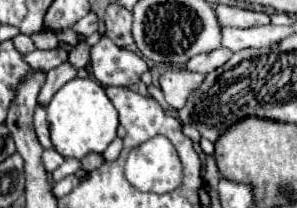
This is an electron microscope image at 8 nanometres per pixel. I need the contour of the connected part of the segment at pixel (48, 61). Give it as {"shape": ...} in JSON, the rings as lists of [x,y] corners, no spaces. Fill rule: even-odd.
{"shape":[[[56,47],[56,49],[52,49],[52,51],[34,51],[34,53],[24,55],[24,59],[26,59],[34,69],[44,71],[44,73],[48,73],[50,69],[58,67],[60,63],[64,63],[66,57],[68,57],[68,53],[66,53],[64,49],[60,49],[60,47]]]}

